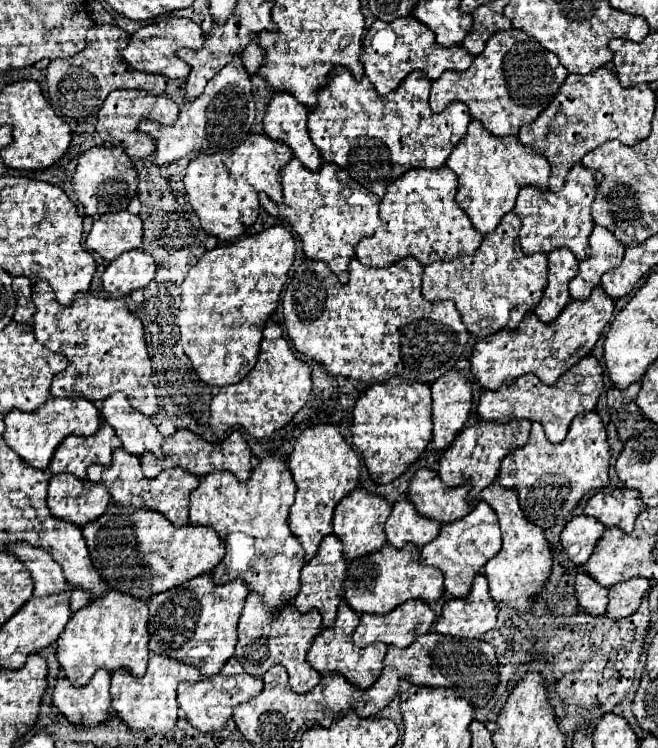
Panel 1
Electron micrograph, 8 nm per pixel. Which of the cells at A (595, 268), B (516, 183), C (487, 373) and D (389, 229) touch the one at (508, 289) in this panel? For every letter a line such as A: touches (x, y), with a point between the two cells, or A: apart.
A: apart
B: touches (499, 223)
C: touches (506, 329)
D: touches (456, 256)

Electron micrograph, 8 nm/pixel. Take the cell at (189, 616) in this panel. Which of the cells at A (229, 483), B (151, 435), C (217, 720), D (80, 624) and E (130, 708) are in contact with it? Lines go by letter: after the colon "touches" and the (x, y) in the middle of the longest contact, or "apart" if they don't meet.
A: touches (230, 582)
B: apart
C: touches (212, 676)
D: touches (147, 628)
E: touches (179, 662)

